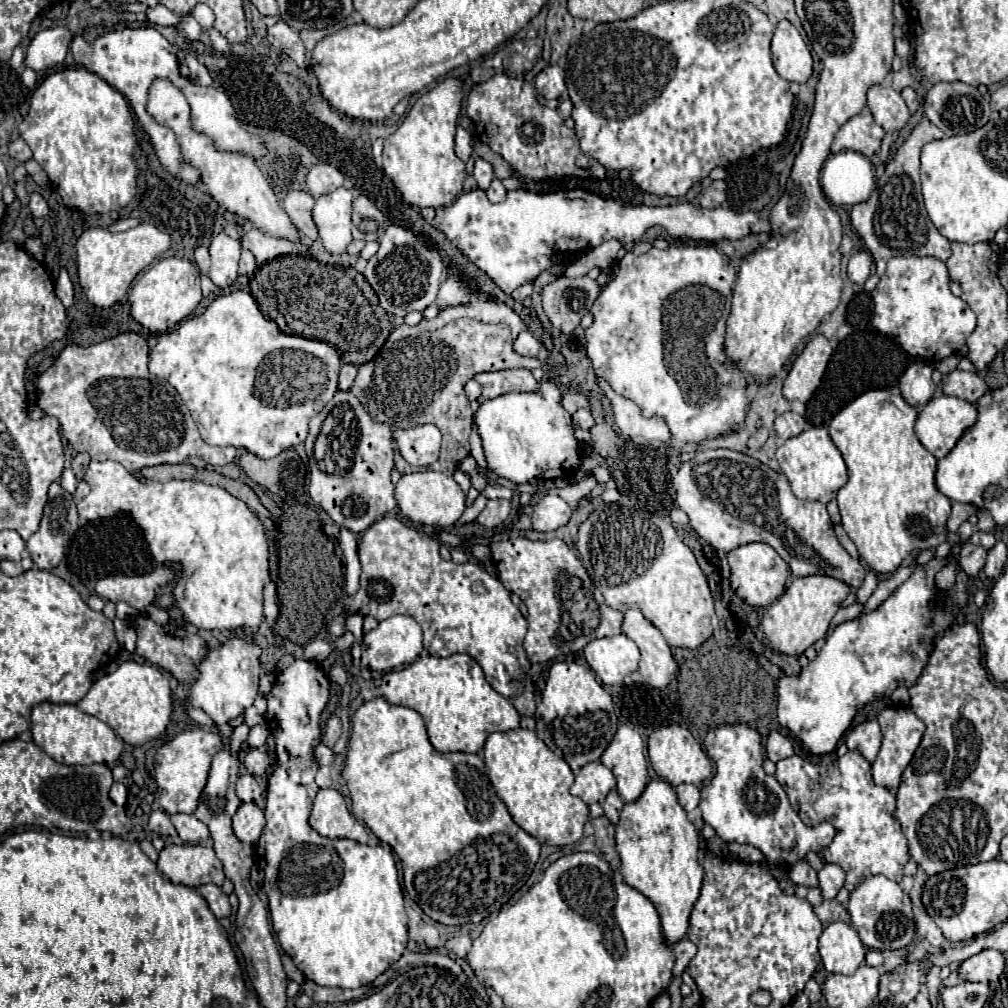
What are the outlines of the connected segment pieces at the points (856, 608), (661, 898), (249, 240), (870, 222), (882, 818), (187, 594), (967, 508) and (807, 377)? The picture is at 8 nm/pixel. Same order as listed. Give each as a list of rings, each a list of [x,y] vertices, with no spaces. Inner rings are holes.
[[[850,605],[850,607],[844,607],[844,609],[840,609],[836,615],[834,615],[834,619],[830,621],[830,628],[834,629],[837,625],[844,623],[845,621],[850,621],[850,619],[856,619],[856,617],[860,617],[860,611],[862,611],[862,605]]]
[[[650,779],[642,797],[634,803],[624,805],[624,809],[620,813],[620,821],[616,825],[616,851],[620,855],[620,871],[624,875],[624,881],[632,889],[636,889],[644,897],[648,897],[652,901],[652,905],[656,907],[660,921],[662,921],[664,941],[668,945],[682,941],[690,929],[688,919],[690,919],[692,907],[700,897],[704,869],[700,867],[698,857],[696,857],[698,855],[698,831],[688,821],[686,811],[680,807],[676,791],[672,785],[668,785],[662,779]]]
[[[250,229],[248,233],[244,233],[242,249],[252,251],[258,265],[262,265],[262,263],[266,263],[270,259],[276,259],[280,255],[296,253],[296,247],[290,241],[280,241],[280,239],[268,237],[268,235],[260,233],[258,229]]]
[[[926,117],[916,123],[916,127],[912,129],[912,133],[906,137],[906,141],[898,147],[896,155],[888,161],[886,165],[886,171],[882,177],[878,177],[876,181],[876,189],[874,193],[870,195],[868,201],[864,203],[856,203],[852,207],[852,225],[854,229],[858,231],[858,235],[862,237],[862,241],[866,243],[866,247],[870,249],[872,253],[872,259],[876,263],[876,275],[882,277],[884,271],[886,271],[886,263],[888,259],[892,257],[936,257],[940,261],[946,261],[950,257],[950,241],[946,237],[942,237],[938,233],[938,229],[932,225],[926,209],[924,209],[924,201],[922,201],[922,193],[920,193],[920,175],[918,175],[918,167],[920,167],[920,149],[932,141],[932,139],[942,139],[944,133],[934,125],[930,123]]]
[[[848,751],[834,765],[814,765],[800,755],[780,759],[776,763],[776,781],[784,787],[794,811],[806,825],[818,825],[828,821],[836,829],[832,845],[828,845],[822,855],[826,863],[836,863],[844,869],[848,891],[856,889],[860,881],[872,875],[886,875],[888,879],[900,883],[904,865],[908,863],[908,841],[902,833],[898,819],[894,817],[896,797],[892,791],[876,785],[872,781],[870,763],[856,751]]]
[[[92,461],[90,467],[86,469],[86,475],[84,475],[84,481],[90,485],[90,495],[84,497],[82,501],[78,501],[78,515],[86,521],[98,521],[98,519],[106,519],[106,517],[114,517],[118,513],[128,513],[132,517],[132,521],[144,531],[144,537],[150,545],[150,551],[156,559],[156,563],[164,565],[164,563],[176,563],[180,565],[178,569],[178,579],[176,579],[176,587],[174,587],[174,599],[176,599],[176,605],[184,611],[184,619],[192,625],[196,625],[198,629],[218,629],[218,631],[230,631],[230,633],[240,633],[240,635],[248,635],[248,637],[254,637],[260,629],[260,623],[262,623],[262,603],[264,603],[264,597],[262,597],[262,591],[266,587],[266,583],[270,581],[270,571],[268,571],[268,563],[270,563],[270,551],[268,551],[268,539],[266,539],[266,531],[260,523],[260,519],[246,507],[244,501],[232,497],[226,489],[222,487],[214,487],[214,485],[206,485],[206,483],[200,483],[200,481],[168,481],[168,483],[158,483],[158,481],[140,481],[136,475],[128,473],[120,463],[114,463],[114,461],[104,461],[104,463],[96,463]]]
[[[952,503],[952,515],[948,519],[948,531],[950,535],[954,535],[958,531],[958,527],[970,517],[970,515],[976,515],[976,507],[974,505],[968,505],[968,503]]]
[[[814,335],[802,353],[796,357],[792,369],[788,371],[788,377],[784,379],[784,397],[788,401],[808,401],[816,387],[820,385],[820,379],[826,371],[828,359],[832,355],[830,341],[824,335]]]

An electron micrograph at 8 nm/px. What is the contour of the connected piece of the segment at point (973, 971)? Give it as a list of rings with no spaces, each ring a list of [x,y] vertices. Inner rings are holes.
[[[986,949],[986,951],[980,951],[978,955],[972,955],[970,959],[966,959],[960,965],[958,975],[964,981],[992,983],[992,981],[998,981],[1002,971],[1004,971],[1004,957],[1002,957],[1002,953],[994,951],[994,949]]]

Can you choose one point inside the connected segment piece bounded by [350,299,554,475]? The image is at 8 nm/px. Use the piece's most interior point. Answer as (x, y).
(418, 377)

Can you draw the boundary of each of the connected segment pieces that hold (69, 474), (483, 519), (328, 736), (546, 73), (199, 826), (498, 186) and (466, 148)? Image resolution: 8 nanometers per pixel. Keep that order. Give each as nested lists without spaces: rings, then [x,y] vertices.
[[[64,469],[64,473],[62,473],[62,479],[60,479],[60,485],[66,489],[66,491],[70,491],[70,494],[74,494],[78,485],[78,480],[74,477],[74,471],[72,469]]]
[[[488,499],[484,511],[476,517],[476,523],[488,529],[502,529],[510,517],[512,503],[506,499]]]
[[[332,715],[328,719],[328,723],[326,723],[326,729],[324,729],[324,735],[322,735],[322,743],[326,747],[334,747],[336,741],[340,739],[340,735],[342,735],[342,721],[336,715]]]
[[[548,65],[536,75],[534,87],[544,99],[558,99],[566,91],[564,69],[560,69],[558,65]]]
[[[176,813],[176,815],[170,815],[174,827],[176,827],[176,833],[178,837],[184,841],[184,843],[204,843],[210,833],[208,833],[208,827],[196,819],[194,815],[182,815],[182,813]]]
[[[494,179],[494,181],[490,183],[490,187],[486,189],[486,195],[488,195],[488,201],[490,201],[490,203],[500,203],[500,201],[504,201],[506,189],[504,189],[504,185],[500,183],[500,179]]]
[[[458,127],[456,131],[456,155],[466,163],[468,157],[472,155],[472,145],[470,145],[470,133],[464,127]]]

